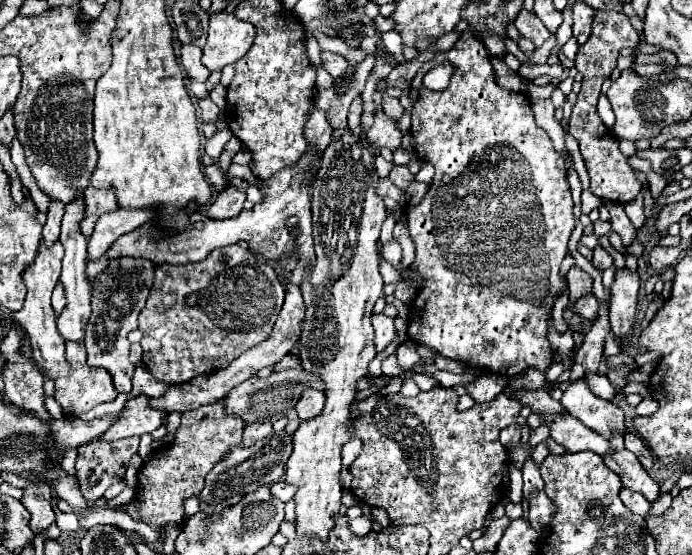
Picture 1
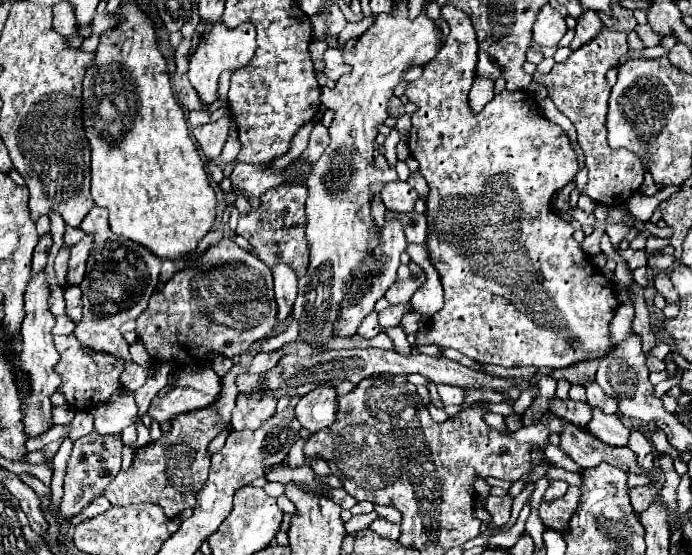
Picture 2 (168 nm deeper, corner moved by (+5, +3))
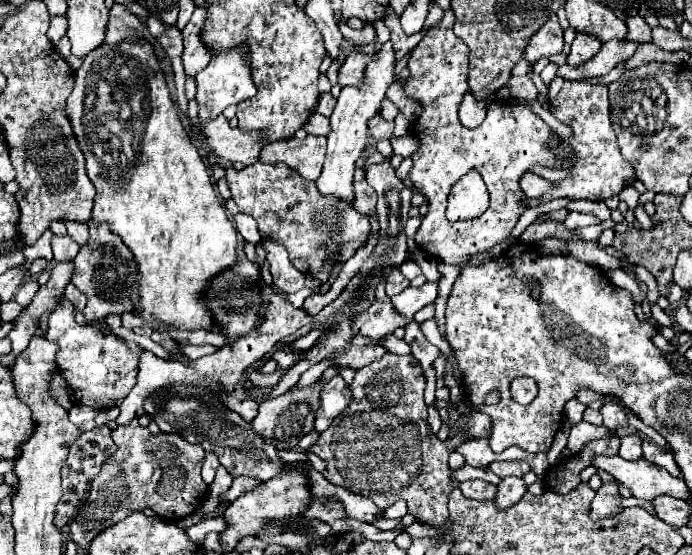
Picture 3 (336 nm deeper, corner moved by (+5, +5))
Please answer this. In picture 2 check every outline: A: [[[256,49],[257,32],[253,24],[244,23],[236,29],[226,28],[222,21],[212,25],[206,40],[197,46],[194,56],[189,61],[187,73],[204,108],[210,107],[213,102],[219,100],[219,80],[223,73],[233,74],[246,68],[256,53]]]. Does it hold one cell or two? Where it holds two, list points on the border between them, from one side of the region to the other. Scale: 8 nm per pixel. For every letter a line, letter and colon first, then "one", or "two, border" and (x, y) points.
A: one

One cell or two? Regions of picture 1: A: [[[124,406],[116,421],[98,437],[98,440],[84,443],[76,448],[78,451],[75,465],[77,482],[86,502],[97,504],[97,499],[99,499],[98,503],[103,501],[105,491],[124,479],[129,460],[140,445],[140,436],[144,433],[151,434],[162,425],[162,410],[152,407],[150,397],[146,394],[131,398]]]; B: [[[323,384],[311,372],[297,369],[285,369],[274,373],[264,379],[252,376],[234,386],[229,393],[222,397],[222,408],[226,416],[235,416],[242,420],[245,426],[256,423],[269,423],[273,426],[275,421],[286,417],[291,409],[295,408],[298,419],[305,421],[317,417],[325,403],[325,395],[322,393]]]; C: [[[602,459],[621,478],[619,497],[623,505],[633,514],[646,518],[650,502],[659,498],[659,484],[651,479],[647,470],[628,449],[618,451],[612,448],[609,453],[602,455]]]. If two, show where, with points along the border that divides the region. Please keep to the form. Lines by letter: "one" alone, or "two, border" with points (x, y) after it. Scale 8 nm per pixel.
A: two, border (139, 436), (133, 435), (110, 442), (97, 440)
B: two, border (321, 391), (308, 386), (296, 400), (294, 407)
C: two, border (622, 488), (626, 487), (640, 492), (649, 502)

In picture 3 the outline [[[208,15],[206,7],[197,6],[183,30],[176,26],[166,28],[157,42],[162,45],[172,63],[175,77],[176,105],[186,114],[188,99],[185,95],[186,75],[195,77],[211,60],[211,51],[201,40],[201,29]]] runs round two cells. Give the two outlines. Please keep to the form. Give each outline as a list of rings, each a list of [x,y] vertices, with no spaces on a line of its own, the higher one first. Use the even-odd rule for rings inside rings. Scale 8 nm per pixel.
[[[197,6],[190,22],[181,30],[183,39],[181,63],[188,76],[195,77],[211,60],[211,51],[201,40],[201,29],[203,29],[207,15],[206,7]]]
[[[176,26],[167,27],[164,34],[158,37],[157,42],[159,45],[162,45],[162,48],[164,48],[170,58],[176,84],[176,105],[181,112],[186,114],[188,99],[186,99],[185,95],[186,71],[184,70],[183,63],[181,63],[181,52],[183,51],[181,31]]]

